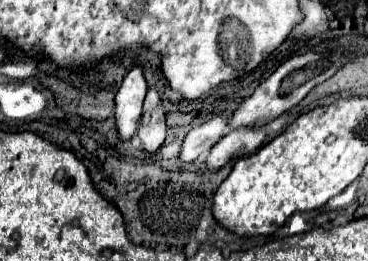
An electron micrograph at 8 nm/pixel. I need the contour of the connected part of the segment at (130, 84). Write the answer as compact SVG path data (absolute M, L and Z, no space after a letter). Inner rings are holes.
M135 67L123 79L123 85L119 87L115 95L115 115L113 117L115 117L117 135L121 141L129 141L133 133L137 131L145 93L147 93L147 83L145 83L143 71L141 67Z

